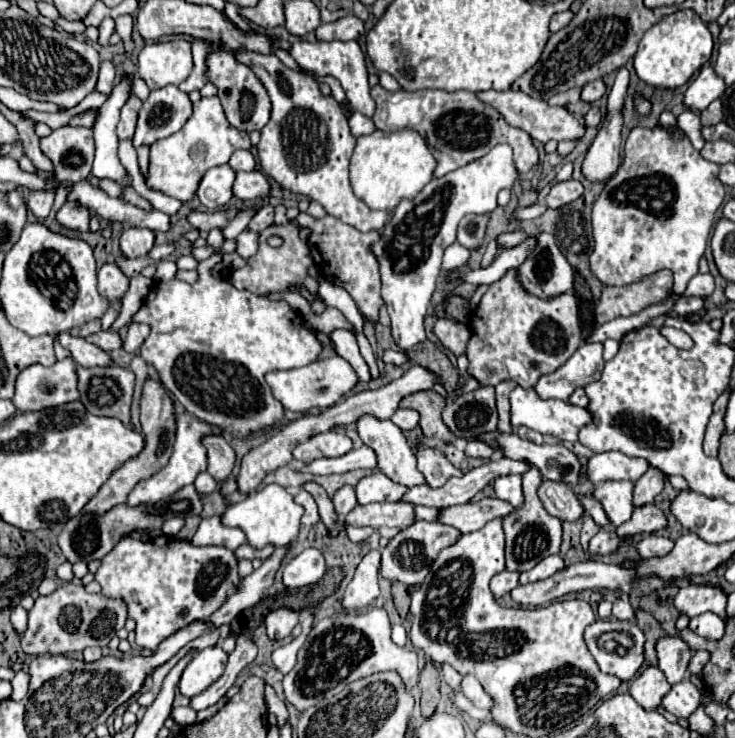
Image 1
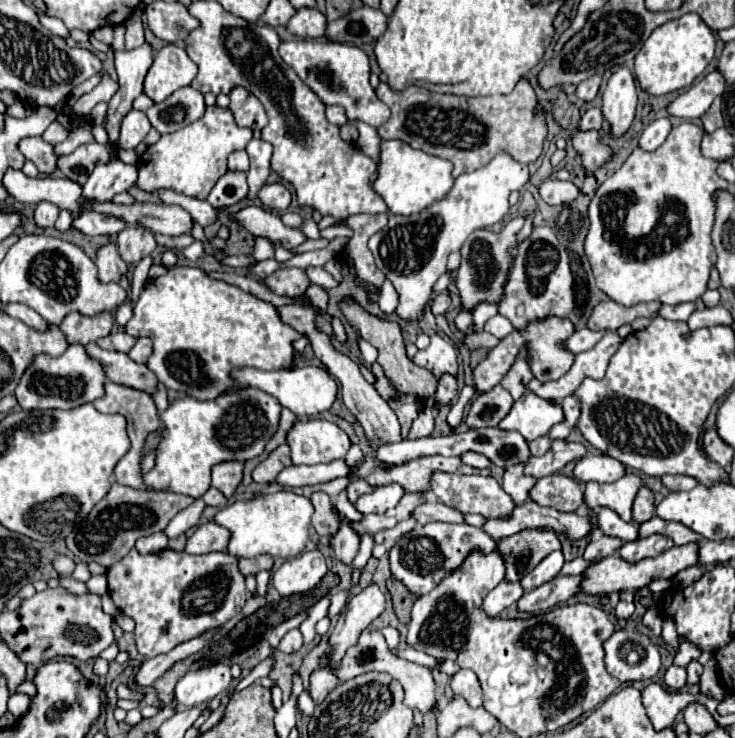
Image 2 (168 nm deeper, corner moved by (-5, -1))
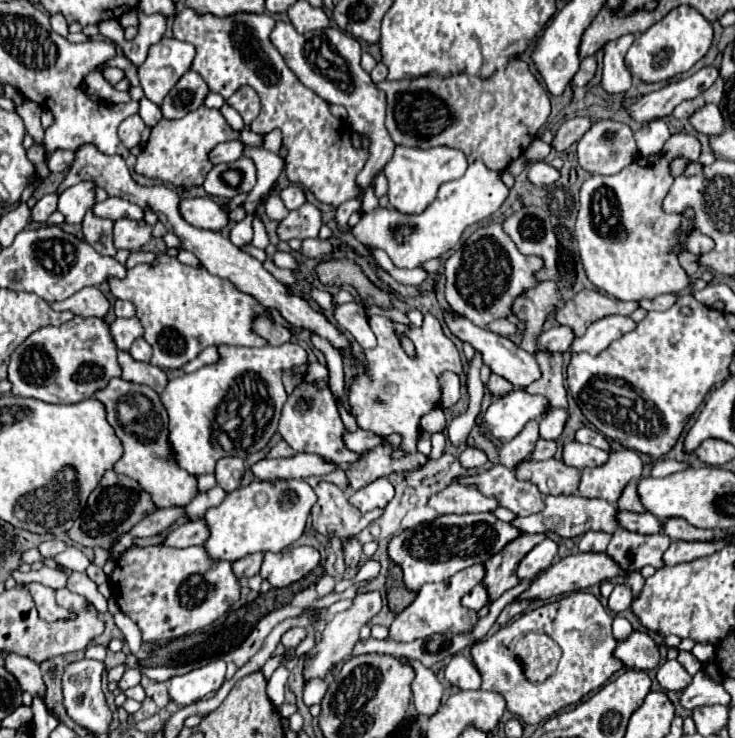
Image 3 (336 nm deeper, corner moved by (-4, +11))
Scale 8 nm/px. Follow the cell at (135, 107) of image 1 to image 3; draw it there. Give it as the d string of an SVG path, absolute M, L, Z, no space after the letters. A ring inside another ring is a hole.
M134 114L134 116L126 118L126 120L120 124L118 136L120 136L122 144L130 150L130 148L134 148L134 146L140 146L140 142L142 142L142 130L144 130L144 128L146 128L146 126L144 126L142 118L140 118L138 114Z

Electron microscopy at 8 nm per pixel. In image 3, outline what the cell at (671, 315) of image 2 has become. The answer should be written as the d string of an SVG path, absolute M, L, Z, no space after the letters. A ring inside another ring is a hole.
M660 294L660 296L650 298L650 300L640 300L638 306L644 310L666 310L674 304L674 300L676 300L674 294Z

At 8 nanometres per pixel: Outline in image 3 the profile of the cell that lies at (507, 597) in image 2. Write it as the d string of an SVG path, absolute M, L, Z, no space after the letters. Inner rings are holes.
M482 584L474 586L472 592L468 592L464 598L462 598L462 604L470 610L480 610L484 604L486 604L486 588L482 588Z

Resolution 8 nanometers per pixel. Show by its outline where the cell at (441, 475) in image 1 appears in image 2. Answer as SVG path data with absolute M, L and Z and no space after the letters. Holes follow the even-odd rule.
M433 472L429 478L429 486L433 494L447 504L449 508L455 508L459 512L473 512L481 516L509 516L511 508L515 508L515 502L511 496L499 486L499 482L493 476L467 476L467 474L449 474L449 472Z

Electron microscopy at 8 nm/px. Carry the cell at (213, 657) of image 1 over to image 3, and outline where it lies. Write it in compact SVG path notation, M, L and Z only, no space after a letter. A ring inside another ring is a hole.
M216 660L196 668L184 676L168 680L168 694L178 706L188 706L202 700L208 692L218 690L226 676L226 662Z

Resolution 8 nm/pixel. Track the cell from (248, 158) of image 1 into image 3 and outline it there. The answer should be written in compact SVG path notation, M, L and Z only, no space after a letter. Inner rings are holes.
M230 140L224 144L218 144L210 154L212 164L222 164L222 162L234 162L244 154L244 144L240 140Z

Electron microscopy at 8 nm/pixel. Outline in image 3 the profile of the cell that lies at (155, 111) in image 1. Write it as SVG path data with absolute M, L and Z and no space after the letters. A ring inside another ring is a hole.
M188 70L164 98L164 104L162 104L164 118L182 118L188 112L200 108L208 92L210 90L204 78L198 72Z

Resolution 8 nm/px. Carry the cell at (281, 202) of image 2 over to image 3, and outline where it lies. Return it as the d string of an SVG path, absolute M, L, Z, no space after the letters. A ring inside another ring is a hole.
M288 186L288 188L284 188L284 190L280 192L280 198L284 200L284 204L286 204L288 210L296 210L296 208L300 208L300 206L306 202L306 194L304 194L304 190L298 188L298 186Z

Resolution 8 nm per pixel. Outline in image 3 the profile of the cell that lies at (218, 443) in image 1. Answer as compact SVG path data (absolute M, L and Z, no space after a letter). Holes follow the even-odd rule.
M222 458L216 464L216 478L218 478L218 486L224 488L226 492L232 492L240 486L242 474L244 474L246 466L242 458Z

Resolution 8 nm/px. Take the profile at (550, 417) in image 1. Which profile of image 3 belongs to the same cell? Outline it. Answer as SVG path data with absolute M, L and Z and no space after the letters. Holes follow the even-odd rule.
M518 388L496 398L484 412L484 422L498 442L512 440L528 420L538 420L546 414L546 398L532 396Z

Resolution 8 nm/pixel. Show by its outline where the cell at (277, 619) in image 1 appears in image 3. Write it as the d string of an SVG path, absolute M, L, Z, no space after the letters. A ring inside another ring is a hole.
M292 628L282 636L282 644L284 644L286 650L294 650L304 638L306 638L306 630L304 628Z

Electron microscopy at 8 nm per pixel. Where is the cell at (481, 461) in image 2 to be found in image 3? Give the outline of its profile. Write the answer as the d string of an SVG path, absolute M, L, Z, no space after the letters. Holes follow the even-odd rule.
M466 448L462 454L460 454L460 464L464 468L478 468L482 464L486 464L486 454L482 450L476 450L476 448Z

